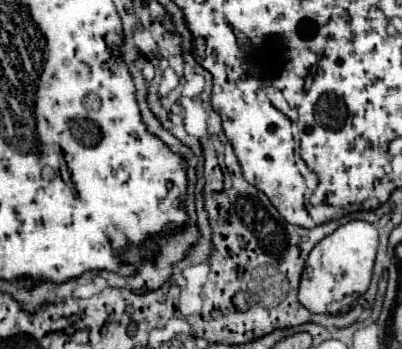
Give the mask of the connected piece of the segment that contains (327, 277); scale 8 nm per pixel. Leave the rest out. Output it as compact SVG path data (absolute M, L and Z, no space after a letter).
M351 220L351 222L347 222L345 226L339 226L339 228L337 228L337 230L333 232L333 234L329 234L329 236L325 236L325 238L323 238L323 240L321 240L321 242L319 242L319 244L317 244L317 246L315 246L313 250L311 250L311 254L309 254L309 258L307 258L307 262L305 262L305 268L303 268L303 274L301 274L301 282L299 282L299 302L301 302L303 306L307 306L307 310L311 310L311 313L315 313L315 314L323 314L323 313L337 314L337 313L340 313L342 310L346 310L354 306L356 302L358 302L358 300L354 300L353 305L344 305L344 298L353 298L353 295L357 295L358 297L360 297L368 290L371 284L373 260L375 260L375 252L377 252L377 246L379 246L379 234L377 234L377 230L375 230L375 228L373 228L373 226L369 224L369 222L365 222L365 220Z

